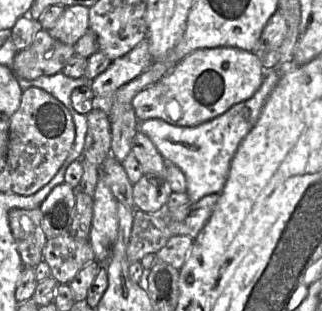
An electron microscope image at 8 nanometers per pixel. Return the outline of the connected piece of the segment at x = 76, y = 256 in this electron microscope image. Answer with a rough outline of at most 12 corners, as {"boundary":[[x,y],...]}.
{"boundary":[[89,239],[47,240],[43,261],[69,284],[94,258]]}

